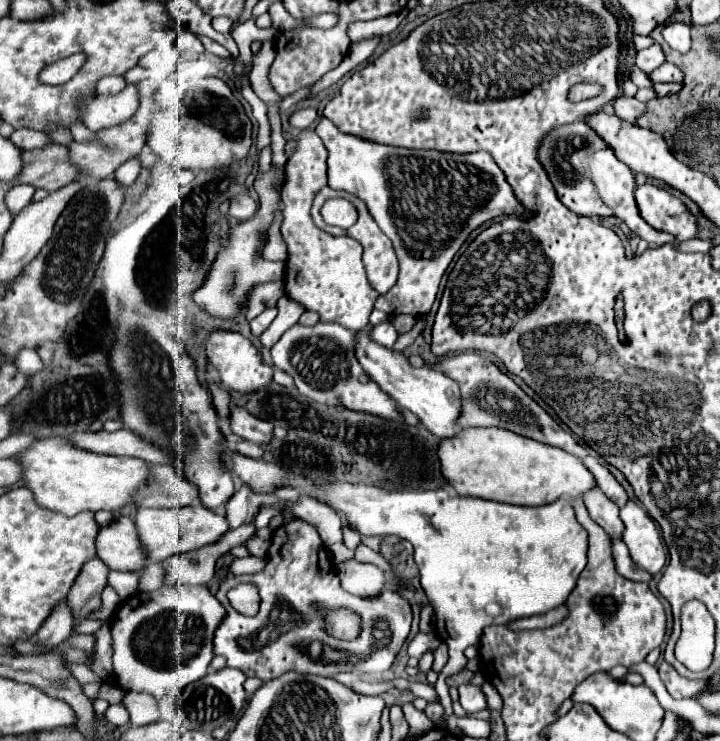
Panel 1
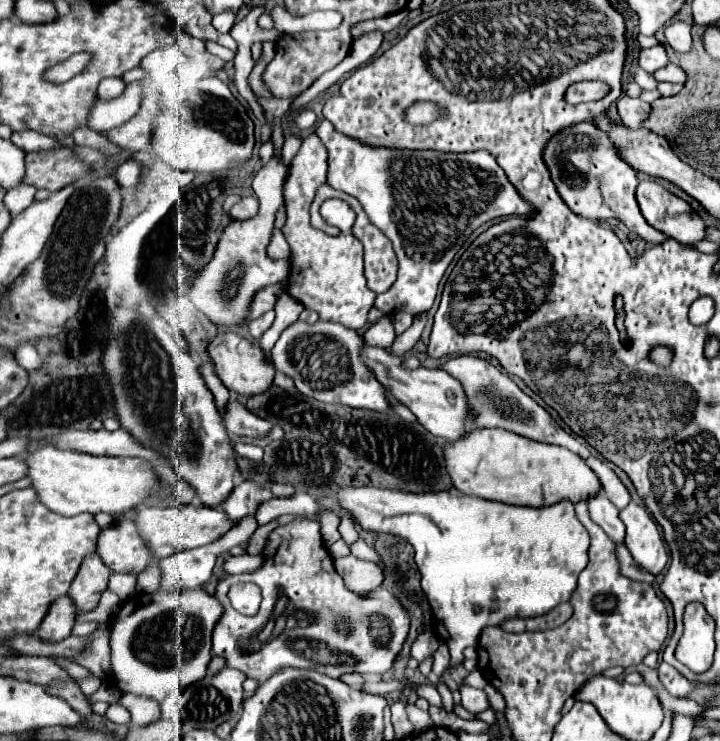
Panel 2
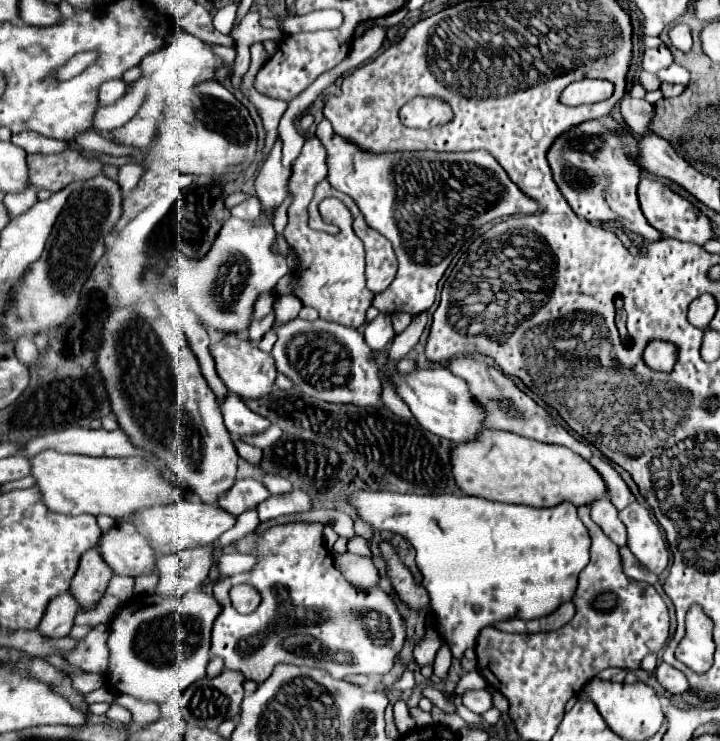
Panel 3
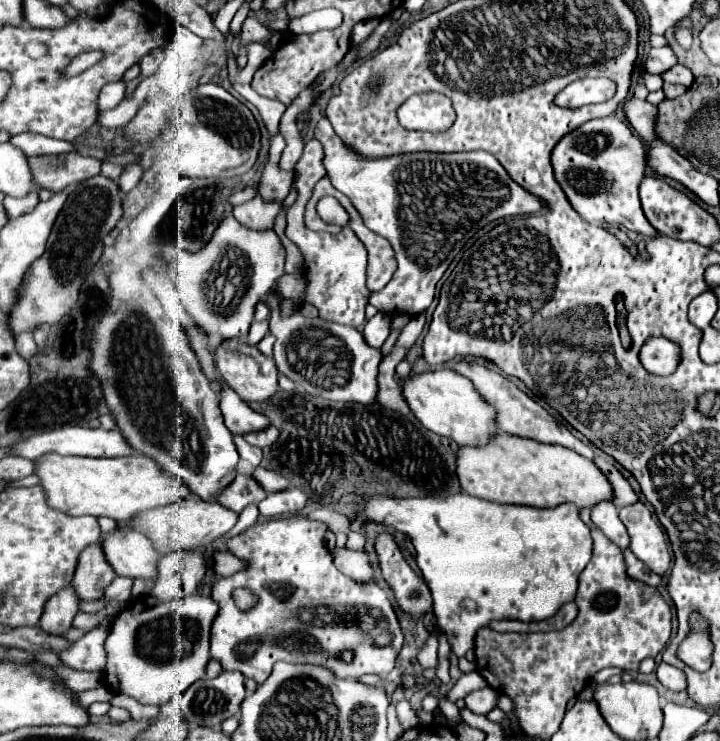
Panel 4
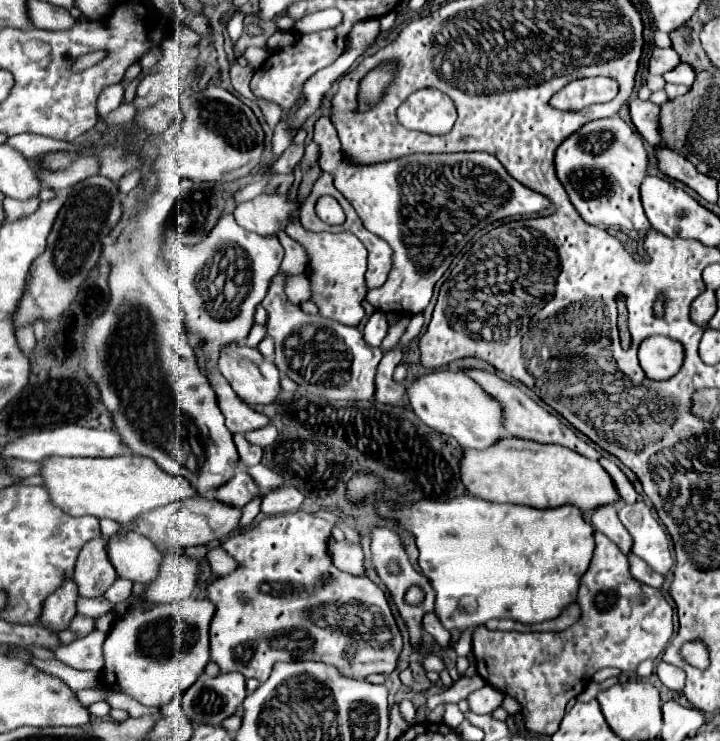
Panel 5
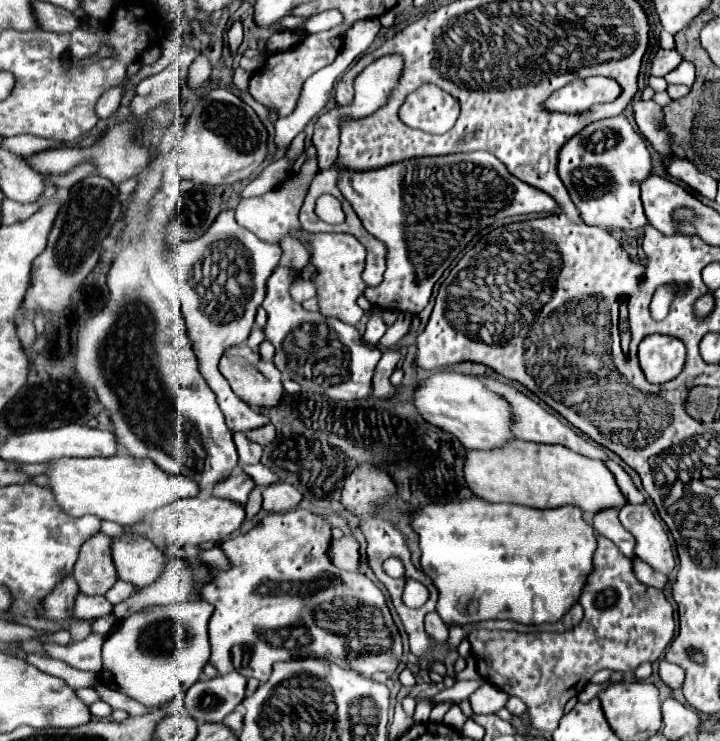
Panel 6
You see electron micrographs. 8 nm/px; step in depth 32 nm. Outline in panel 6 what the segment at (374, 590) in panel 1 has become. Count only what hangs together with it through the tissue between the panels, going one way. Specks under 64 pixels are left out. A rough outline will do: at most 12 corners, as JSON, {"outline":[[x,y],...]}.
{"outline":[[354,538],[332,540],[330,558],[340,570],[360,572]]}

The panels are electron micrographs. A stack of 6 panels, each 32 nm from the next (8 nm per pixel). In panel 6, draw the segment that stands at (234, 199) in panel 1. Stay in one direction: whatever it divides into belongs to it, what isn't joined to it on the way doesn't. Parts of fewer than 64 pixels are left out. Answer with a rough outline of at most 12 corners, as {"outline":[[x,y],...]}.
{"outline":[[316,160],[286,186],[240,200],[236,222],[266,242],[300,228]]}

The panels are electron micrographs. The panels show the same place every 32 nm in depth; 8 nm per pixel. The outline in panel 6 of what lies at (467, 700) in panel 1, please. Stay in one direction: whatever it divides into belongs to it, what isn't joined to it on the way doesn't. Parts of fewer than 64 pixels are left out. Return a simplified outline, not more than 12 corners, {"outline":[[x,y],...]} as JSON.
{"outline":[[490,682],[470,694],[476,714],[504,708],[508,694]]}

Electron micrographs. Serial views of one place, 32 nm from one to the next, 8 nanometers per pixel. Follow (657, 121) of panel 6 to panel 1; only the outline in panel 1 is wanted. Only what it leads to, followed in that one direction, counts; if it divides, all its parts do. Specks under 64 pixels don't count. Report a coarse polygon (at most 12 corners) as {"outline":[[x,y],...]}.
{"outline":[[618,96],[614,112],[622,120],[636,124],[644,112],[644,102]]}

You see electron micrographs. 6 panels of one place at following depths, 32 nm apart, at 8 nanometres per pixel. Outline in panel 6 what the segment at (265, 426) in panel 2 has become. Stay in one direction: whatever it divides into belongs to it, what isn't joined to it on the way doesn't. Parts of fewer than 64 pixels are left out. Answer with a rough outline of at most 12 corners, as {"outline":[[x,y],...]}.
{"outline":[[224,210],[198,240],[182,310],[232,432],[268,424],[218,372],[282,258]]}

